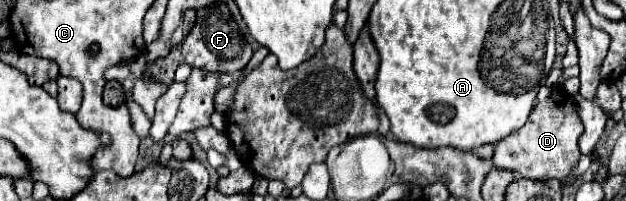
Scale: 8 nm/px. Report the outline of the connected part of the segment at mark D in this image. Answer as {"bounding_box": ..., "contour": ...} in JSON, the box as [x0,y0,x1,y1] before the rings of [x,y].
{"bounding_box":[491,86,583,182],"contour":[[[541,86],[537,94],[537,104],[529,114],[525,126],[509,134],[509,138],[503,138],[495,146],[495,154],[491,160],[495,168],[517,172],[523,178],[535,178],[541,182],[555,178],[563,182],[581,156],[577,146],[581,134],[583,134],[583,122],[575,110],[573,96],[569,96],[563,88],[557,86],[553,88]]]}

